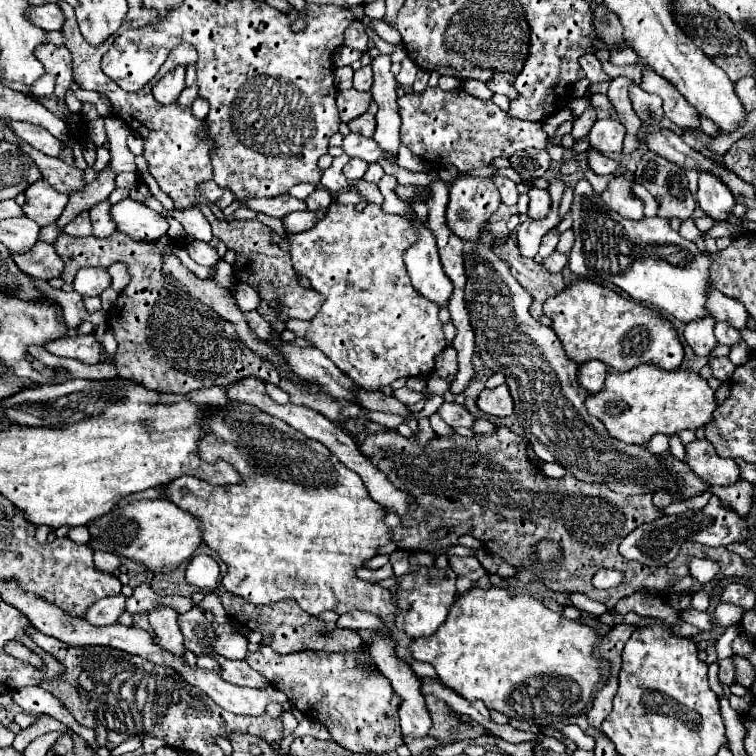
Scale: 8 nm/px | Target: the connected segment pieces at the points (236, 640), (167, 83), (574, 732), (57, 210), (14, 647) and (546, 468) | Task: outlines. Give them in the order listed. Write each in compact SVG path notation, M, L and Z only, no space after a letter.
M229 632L229 634L221 634L217 644L215 644L215 650L217 654L225 656L225 658L231 658L231 660L245 660L247 658L247 638L239 632Z
M177 66L175 70L167 72L155 86L153 86L153 96L161 104L173 104L181 90L185 88L185 68Z
M563 728L563 734L565 734L569 740L573 740L573 742L577 744L577 748L583 748L583 750L593 752L595 740L593 740L591 736L587 736L581 728Z
M45 180L33 182L25 190L25 196L27 196L27 202L23 204L23 212L31 220L35 220L39 226L47 226L55 222L69 200L67 194L53 190L53 186L49 186L49 182Z
M7 642L5 644L5 652L9 654L9 656L13 656L15 660L21 660L21 662L25 662L25 664L31 664L31 666L35 666L35 668L45 668L45 662L43 662L43 658L39 656L39 654L35 654L33 650L29 650L25 644L21 644L21 642Z
M556 462L542 463L541 470L545 476L556 479L563 477L567 472L563 466L557 464Z

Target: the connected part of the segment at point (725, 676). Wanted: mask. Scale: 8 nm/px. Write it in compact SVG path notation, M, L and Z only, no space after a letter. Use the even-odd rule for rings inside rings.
M725 658L719 662L719 680L725 686L731 686L735 682L735 662L733 658Z

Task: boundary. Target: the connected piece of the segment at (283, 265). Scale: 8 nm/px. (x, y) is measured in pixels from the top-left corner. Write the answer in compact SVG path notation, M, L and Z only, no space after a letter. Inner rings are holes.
M203 204L199 208L205 214L205 218L211 222L213 235L223 240L228 249L236 251L236 259L232 264L235 278L239 282L247 282L249 286L257 288L261 298L257 311L266 321L271 323L278 319L286 322L289 318L305 318L305 316L315 316L317 314L323 298L317 296L313 290L305 290L305 288L299 286L297 272L293 270L289 252L281 250L279 244L271 242L273 230L267 224L263 224L259 220L247 220L247 222L221 221L213 216L213 212L209 210L207 204ZM276 300L281 302L281 310L273 309L268 305Z

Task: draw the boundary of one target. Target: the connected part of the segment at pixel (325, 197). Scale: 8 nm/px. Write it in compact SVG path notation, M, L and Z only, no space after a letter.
M317 188L315 192L311 192L309 196L307 196L307 208L311 210L311 212L319 212L319 210L327 210L331 204L333 204L333 198L331 198L331 194L327 192L327 190L323 190L323 188Z

